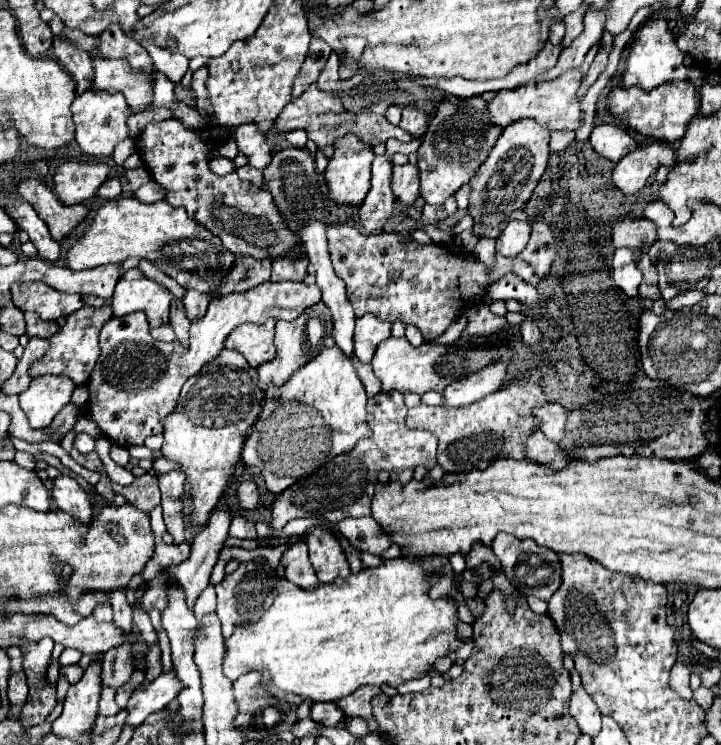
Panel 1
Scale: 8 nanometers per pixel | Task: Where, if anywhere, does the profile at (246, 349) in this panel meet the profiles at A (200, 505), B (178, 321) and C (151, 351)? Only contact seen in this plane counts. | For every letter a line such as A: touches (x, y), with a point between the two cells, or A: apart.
A: touches (242, 355)
B: apart
C: touches (246, 323)

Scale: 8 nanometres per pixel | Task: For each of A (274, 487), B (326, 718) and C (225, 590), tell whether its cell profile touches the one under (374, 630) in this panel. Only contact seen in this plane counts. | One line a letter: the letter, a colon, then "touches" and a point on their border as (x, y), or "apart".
A: apart
B: touches (323, 701)
C: touches (261, 615)

